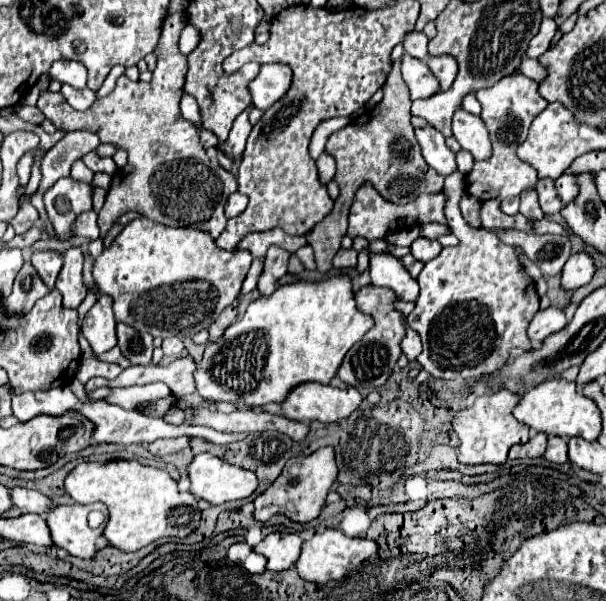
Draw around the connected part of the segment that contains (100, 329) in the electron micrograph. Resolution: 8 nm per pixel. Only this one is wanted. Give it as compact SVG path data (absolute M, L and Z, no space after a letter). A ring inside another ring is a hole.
M100 296L94 308L86 314L82 332L90 342L94 354L104 354L116 346L116 320L112 314L112 300Z

